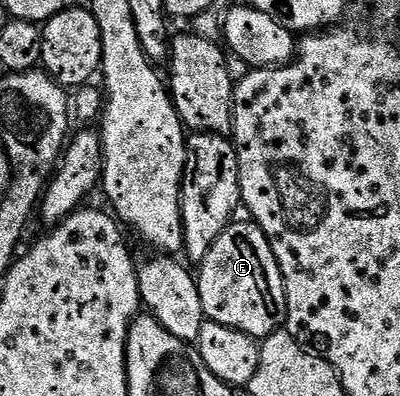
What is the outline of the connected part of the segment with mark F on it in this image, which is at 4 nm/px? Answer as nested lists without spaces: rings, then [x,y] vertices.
[[[236,220],[226,227],[199,262],[195,279],[207,321],[226,324],[226,328],[246,332],[257,340],[269,338],[285,325],[288,305],[284,277],[266,236],[255,222]]]

